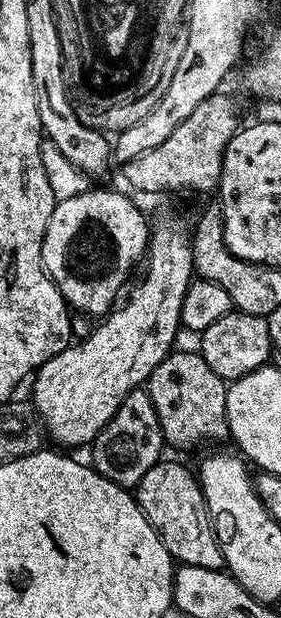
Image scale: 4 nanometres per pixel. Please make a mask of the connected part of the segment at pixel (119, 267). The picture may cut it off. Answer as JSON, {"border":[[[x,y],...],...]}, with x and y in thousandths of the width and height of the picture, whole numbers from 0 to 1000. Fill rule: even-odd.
{"border":[[[327,301],[299,312],[199,327],[149,392],[149,424],[171,448],[206,463],[221,482],[260,506],[299,505],[331,515],[367,515],[416,490],[413,477],[445,471],[473,445],[470,432],[480,427],[488,432],[509,422],[527,405],[530,380],[530,358],[512,358],[495,333],[463,319],[438,317],[399,304]]]}

